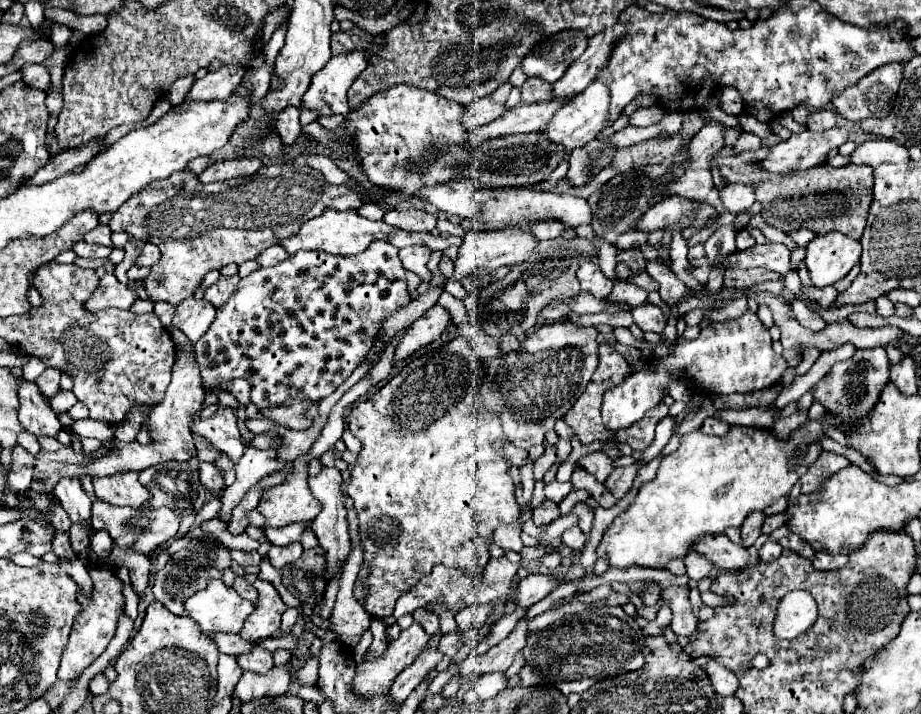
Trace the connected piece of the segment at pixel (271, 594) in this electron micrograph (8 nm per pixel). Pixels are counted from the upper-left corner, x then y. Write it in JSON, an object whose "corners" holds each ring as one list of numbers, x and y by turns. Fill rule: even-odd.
{"corners":[[257,580,253,584,259,592,259,600,257,600,257,608,255,612,245,620,243,628,241,628,241,638,245,640,257,640,257,638,265,638,265,636,273,636,273,632,279,628,281,624,281,616,287,610,287,604,281,600,277,588,267,582,267,580]]}

